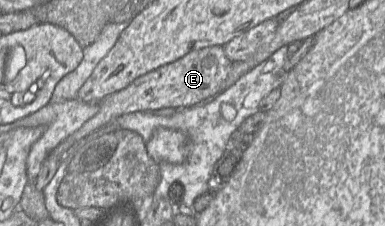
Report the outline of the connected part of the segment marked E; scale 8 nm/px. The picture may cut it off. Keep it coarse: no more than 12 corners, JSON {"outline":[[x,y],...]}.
{"outline":[[197,49],[136,78],[50,152],[42,191],[71,147],[121,115],[214,98],[233,62]]}

